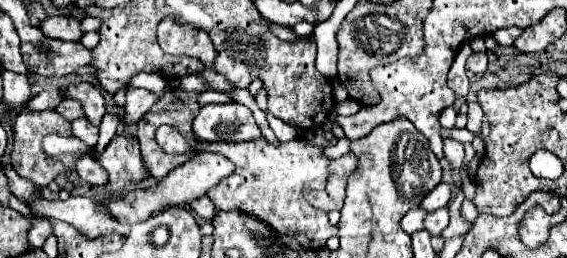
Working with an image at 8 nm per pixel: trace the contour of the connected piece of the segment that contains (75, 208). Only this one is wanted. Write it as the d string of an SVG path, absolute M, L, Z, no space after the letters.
M37 198L29 202L29 210L35 218L55 218L75 226L87 238L99 238L105 234L121 234L127 236L131 232L129 226L111 220L105 212L99 212L97 204L91 198L67 198L63 200L45 200Z

